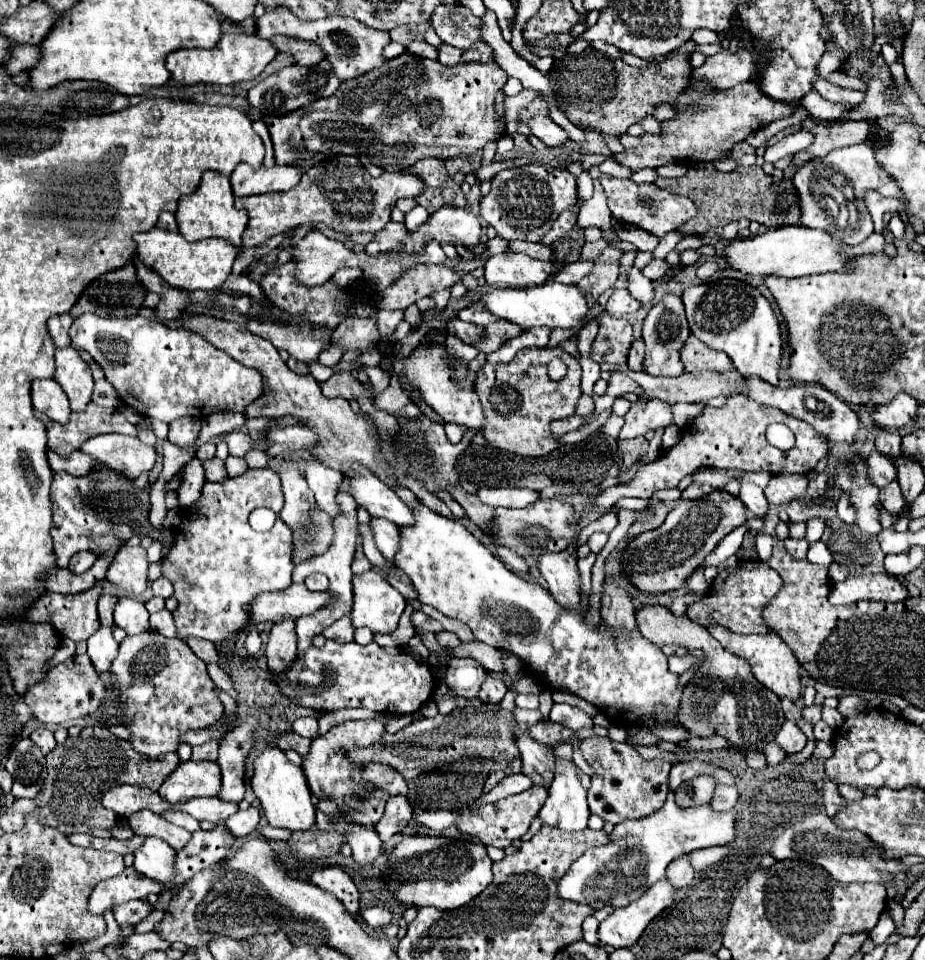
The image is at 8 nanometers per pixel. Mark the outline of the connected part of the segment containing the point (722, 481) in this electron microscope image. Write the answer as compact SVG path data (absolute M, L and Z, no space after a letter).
M700 469L694 475L694 481L700 483L708 483L714 489L724 489L724 485L728 485L732 479L740 479L744 475L744 471L738 469Z

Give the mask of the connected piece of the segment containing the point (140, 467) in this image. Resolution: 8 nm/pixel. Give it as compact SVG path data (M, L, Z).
M118 433L96 435L82 443L80 451L130 479L136 479L142 471L150 471L156 463L154 447L144 445L138 437Z

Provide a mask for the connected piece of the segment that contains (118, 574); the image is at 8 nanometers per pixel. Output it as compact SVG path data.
M124 543L120 553L116 553L114 561L110 563L106 581L128 593L140 595L148 587L148 567L150 561L146 557L146 549L140 545L130 547Z

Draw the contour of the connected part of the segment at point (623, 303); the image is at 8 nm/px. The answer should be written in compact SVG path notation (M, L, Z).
M614 289L606 303L606 311L612 315L628 315L636 313L640 309L640 303L628 293L628 289Z

